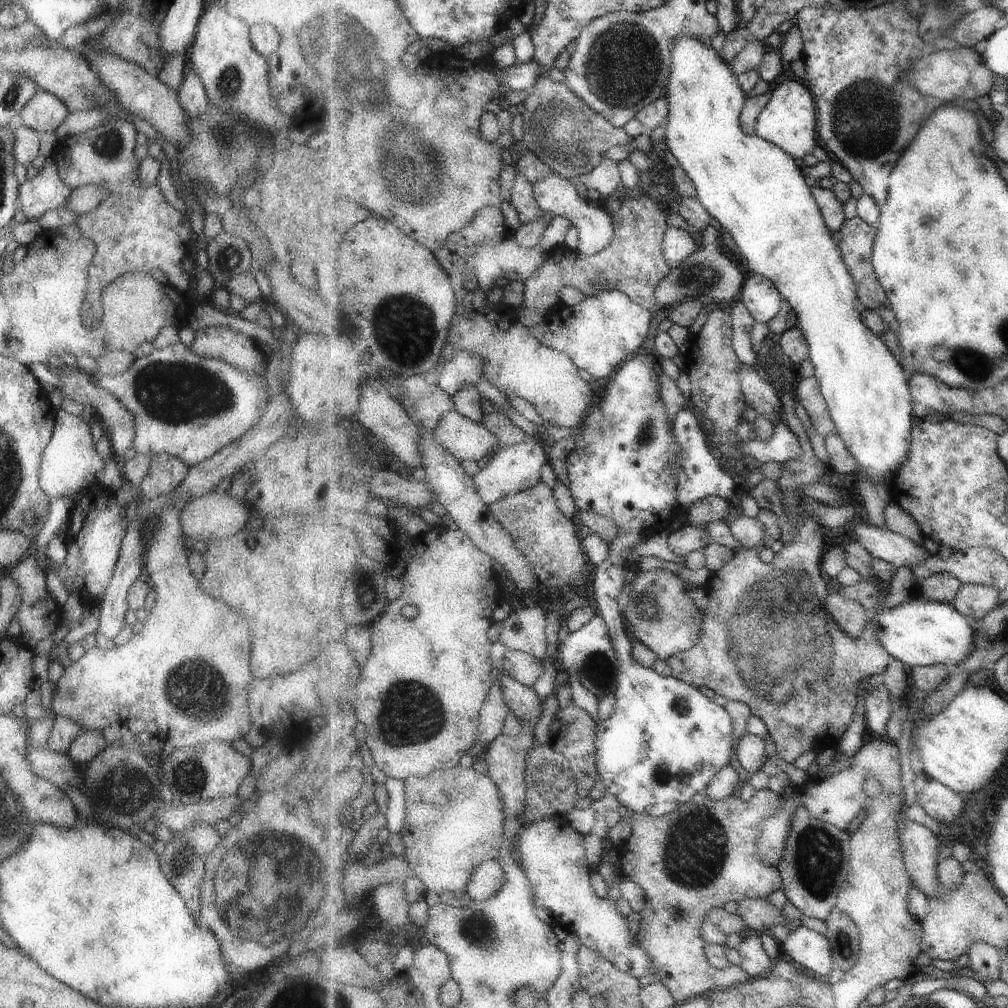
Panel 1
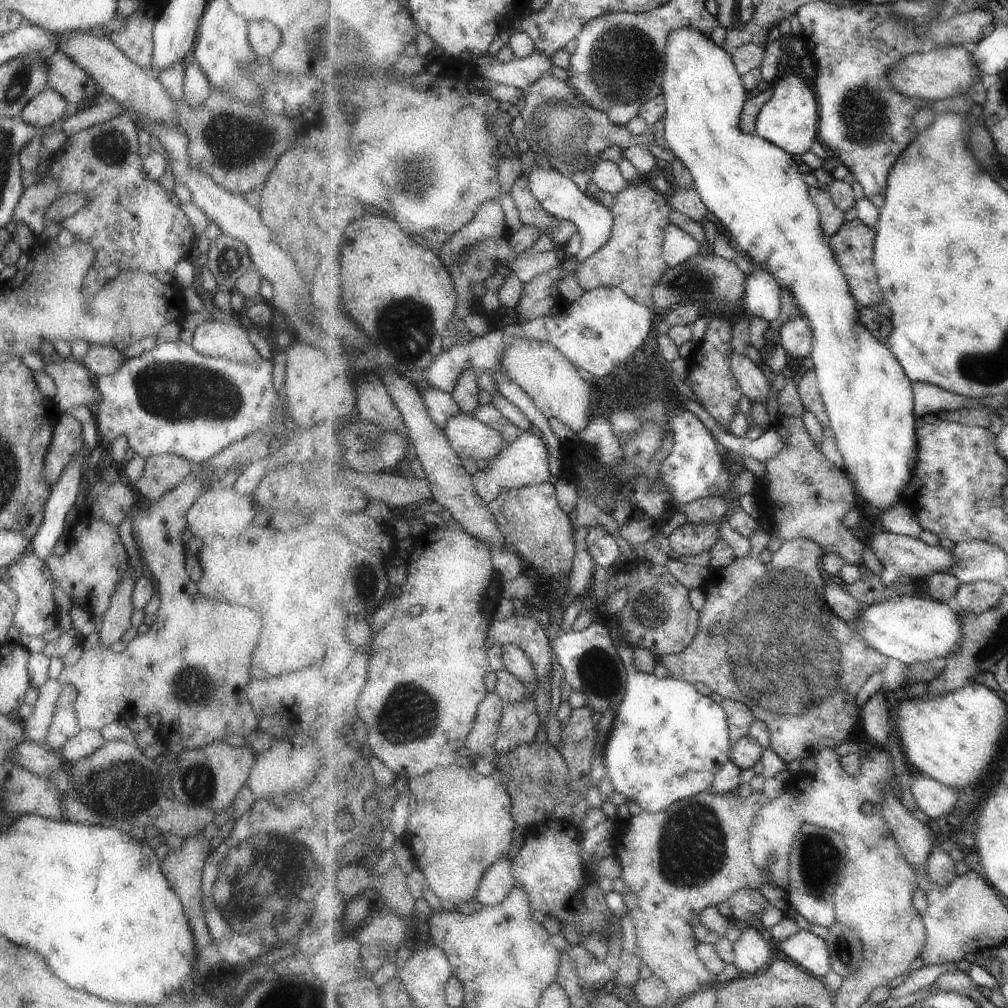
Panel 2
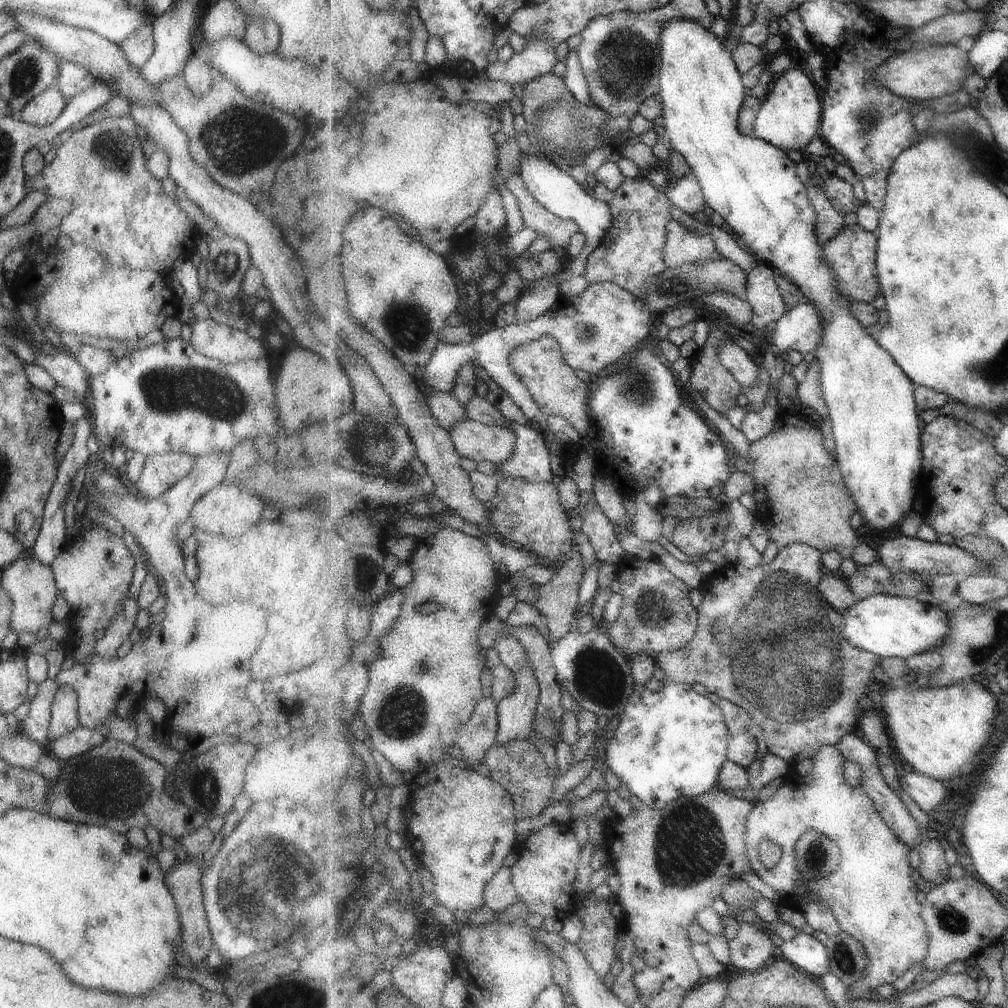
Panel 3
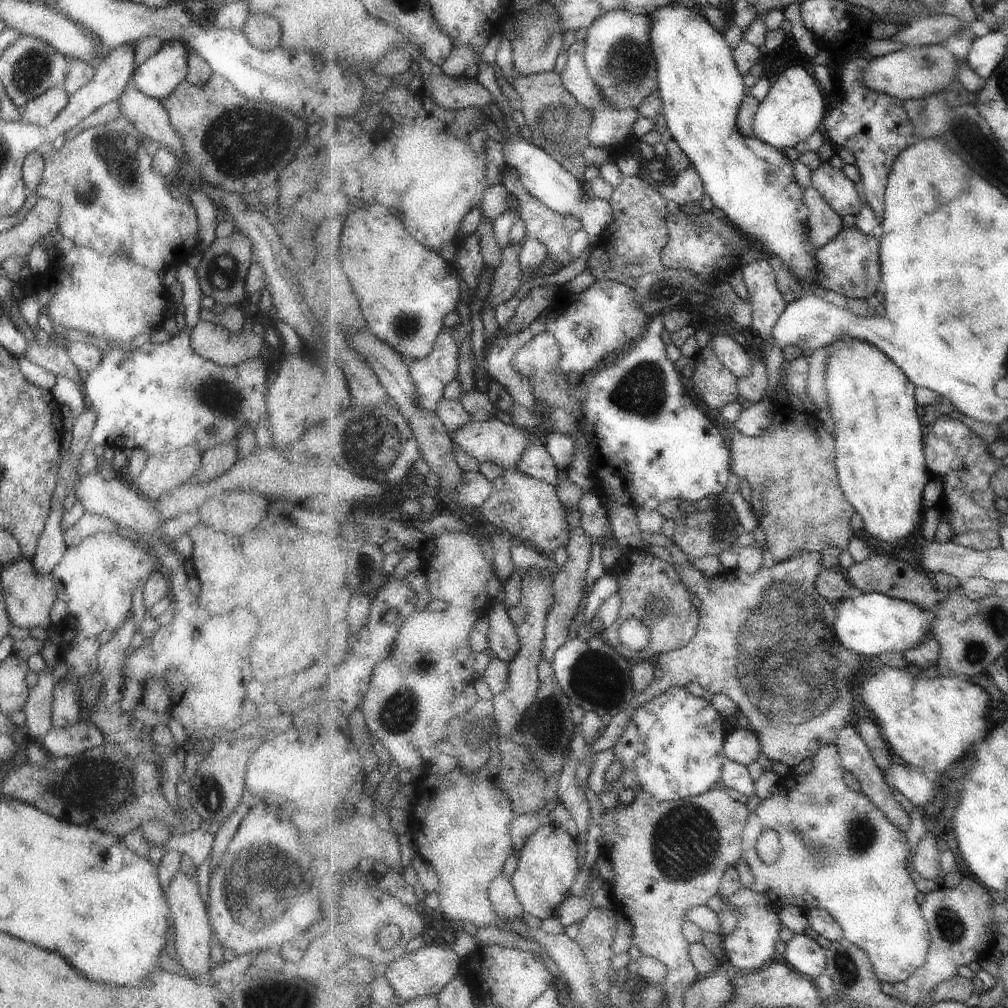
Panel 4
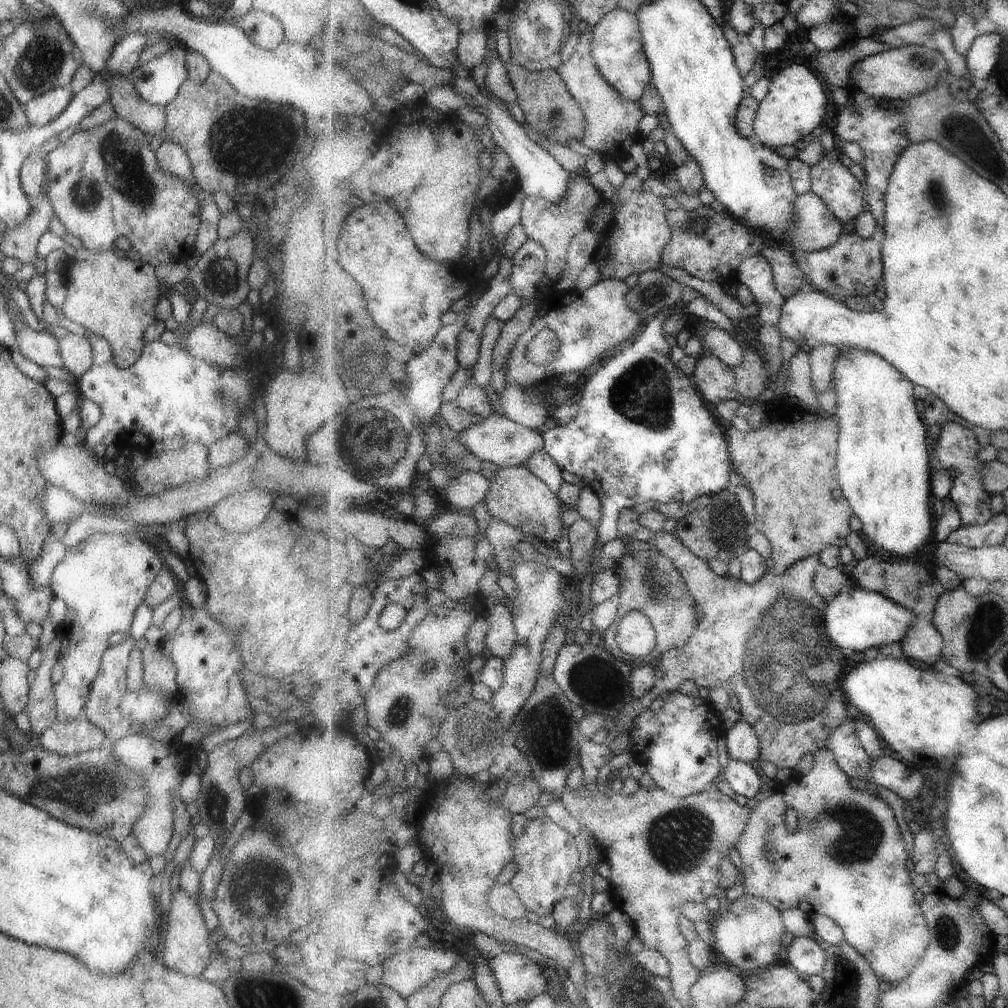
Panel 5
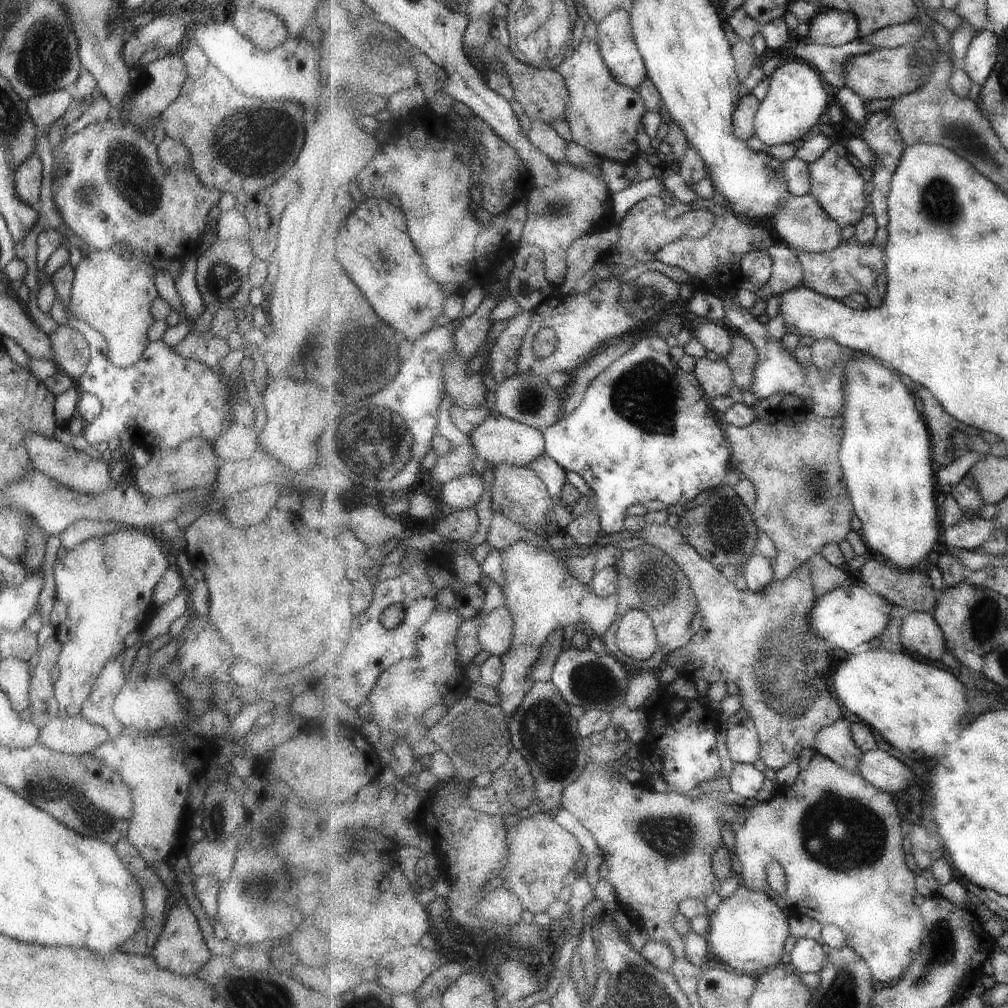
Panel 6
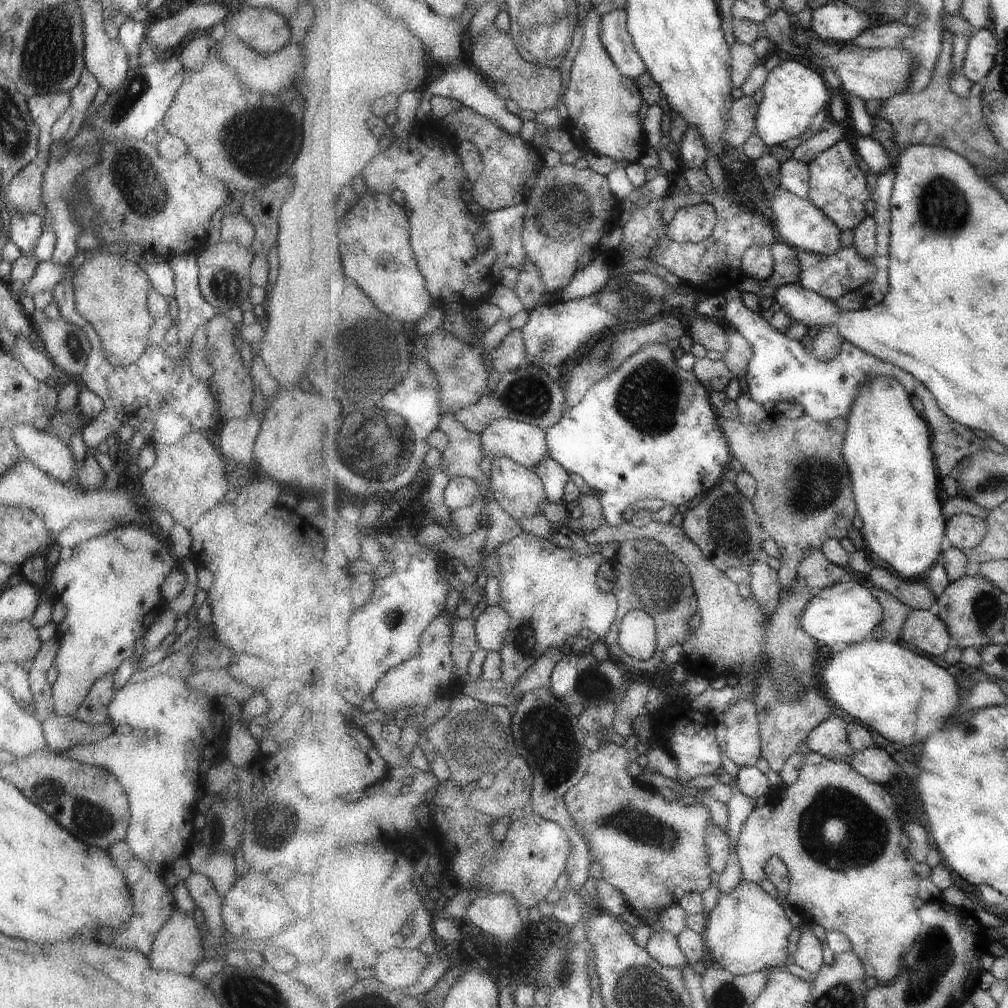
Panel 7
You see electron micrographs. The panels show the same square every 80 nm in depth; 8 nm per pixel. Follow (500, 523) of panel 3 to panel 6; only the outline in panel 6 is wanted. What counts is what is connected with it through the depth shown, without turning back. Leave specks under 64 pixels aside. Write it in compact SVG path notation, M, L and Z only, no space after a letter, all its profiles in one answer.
M499 464L492 468L494 482L491 488L493 511L505 514L513 522L529 526L539 526L550 521L550 512L560 504L547 489L546 483L537 477L537 474L528 467L514 466L513 464Z

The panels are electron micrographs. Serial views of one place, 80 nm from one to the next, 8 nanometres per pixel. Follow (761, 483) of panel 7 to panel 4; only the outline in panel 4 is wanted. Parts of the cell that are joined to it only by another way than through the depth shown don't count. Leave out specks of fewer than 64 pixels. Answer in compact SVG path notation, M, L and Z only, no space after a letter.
M789 410L783 416L783 422L777 420L767 428L765 434L751 437L743 432L730 432L732 452L732 472L746 479L752 492L752 506L758 515L759 528L766 536L766 548L774 562L785 562L797 552L819 552L836 547L847 550L858 532L851 526L851 518L856 512L854 504L847 500L840 487L839 472L836 465L835 434L831 434L817 416L806 412Z

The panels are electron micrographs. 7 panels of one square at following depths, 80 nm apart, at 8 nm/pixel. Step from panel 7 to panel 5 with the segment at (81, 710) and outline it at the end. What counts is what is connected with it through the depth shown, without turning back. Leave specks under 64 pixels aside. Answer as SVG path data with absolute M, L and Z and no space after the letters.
M130 635L123 638L123 642L109 646L103 656L99 658L97 675L90 684L90 690L82 707L81 715L94 726L101 728L104 733L104 745L109 746L115 740L128 735L130 722L118 712L119 700L126 690L125 671L129 652L134 648L135 641Z

